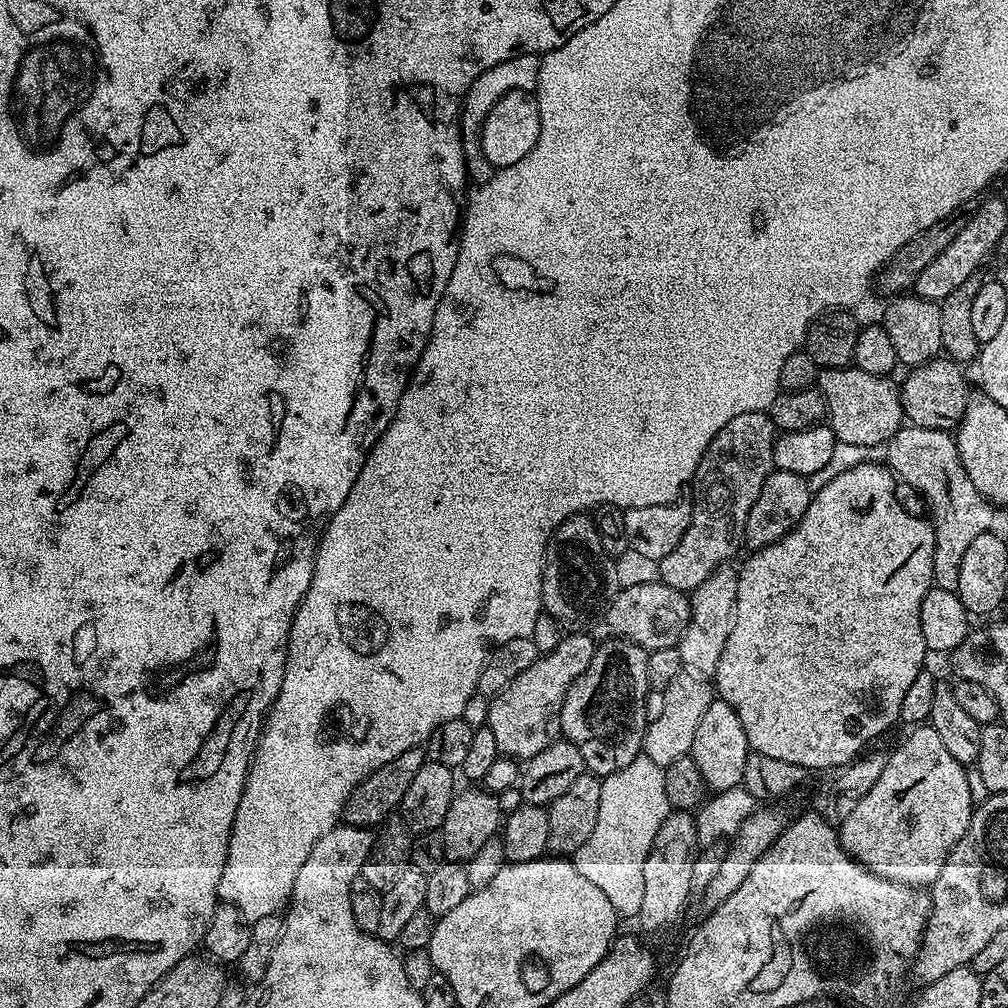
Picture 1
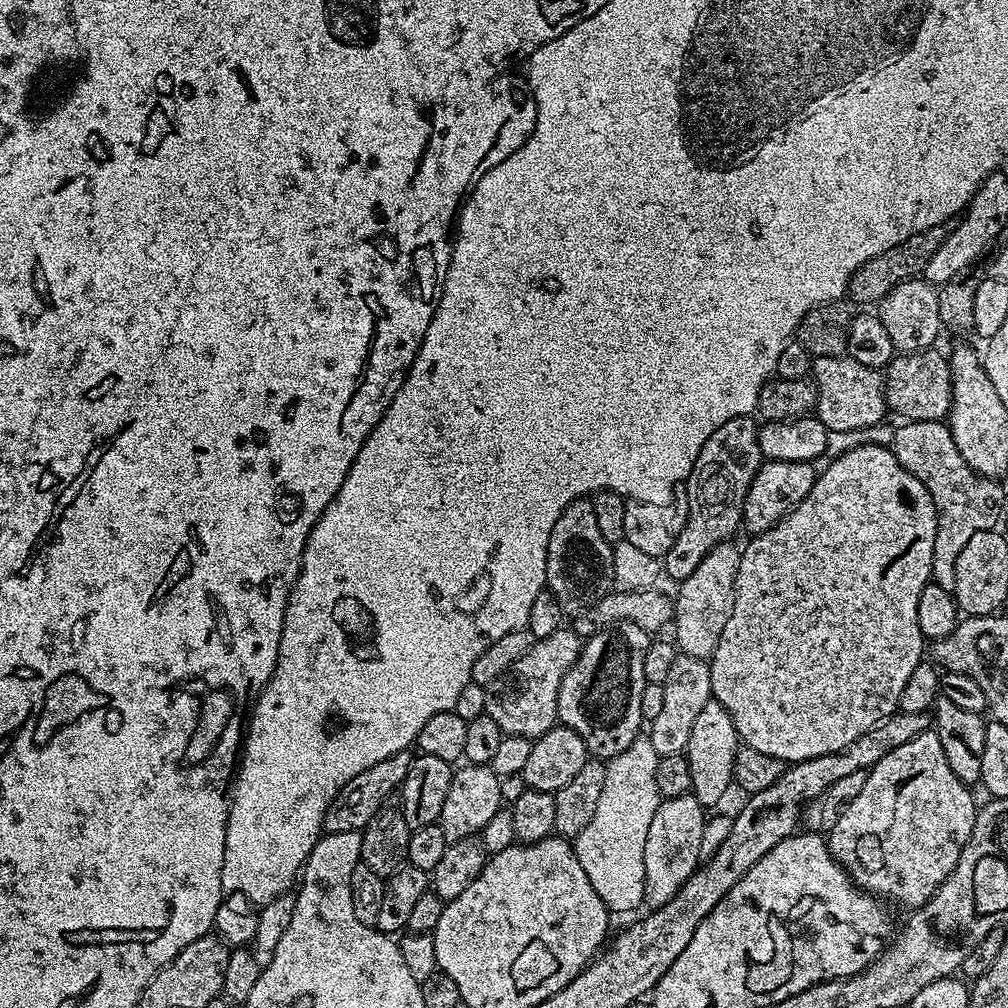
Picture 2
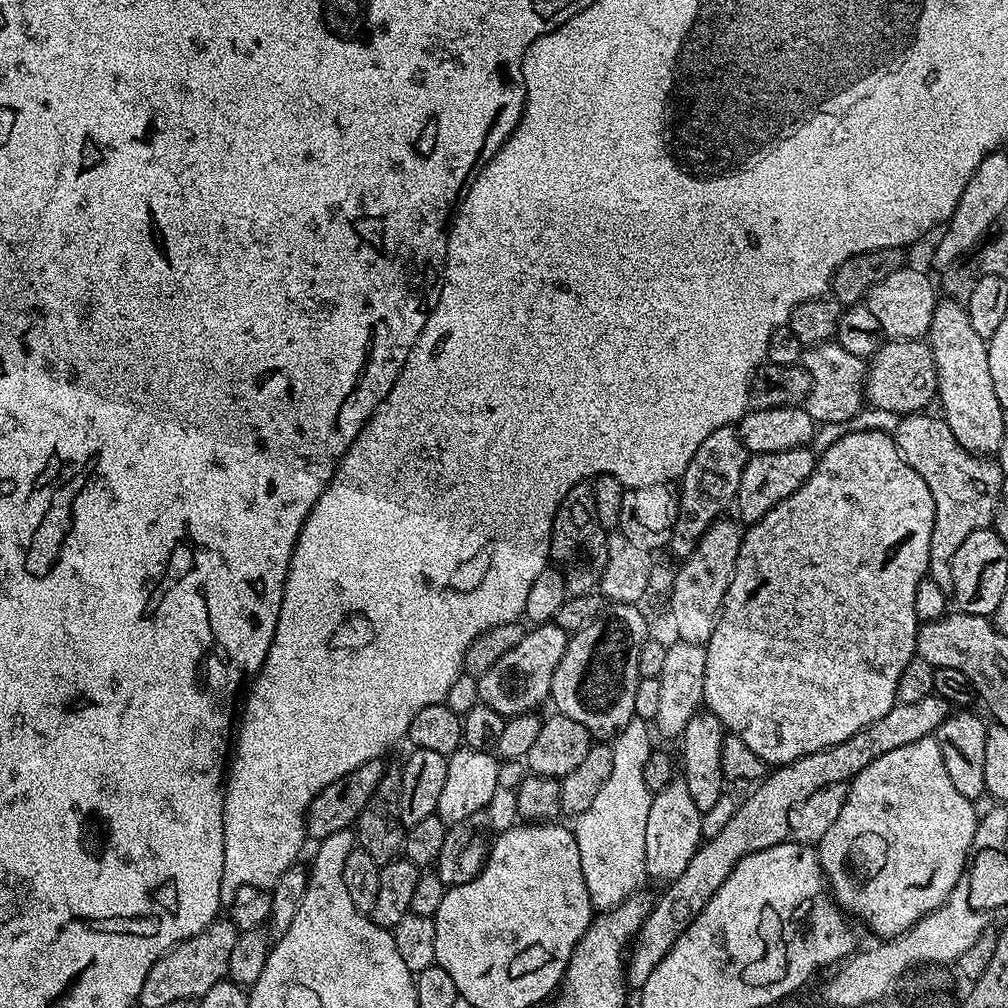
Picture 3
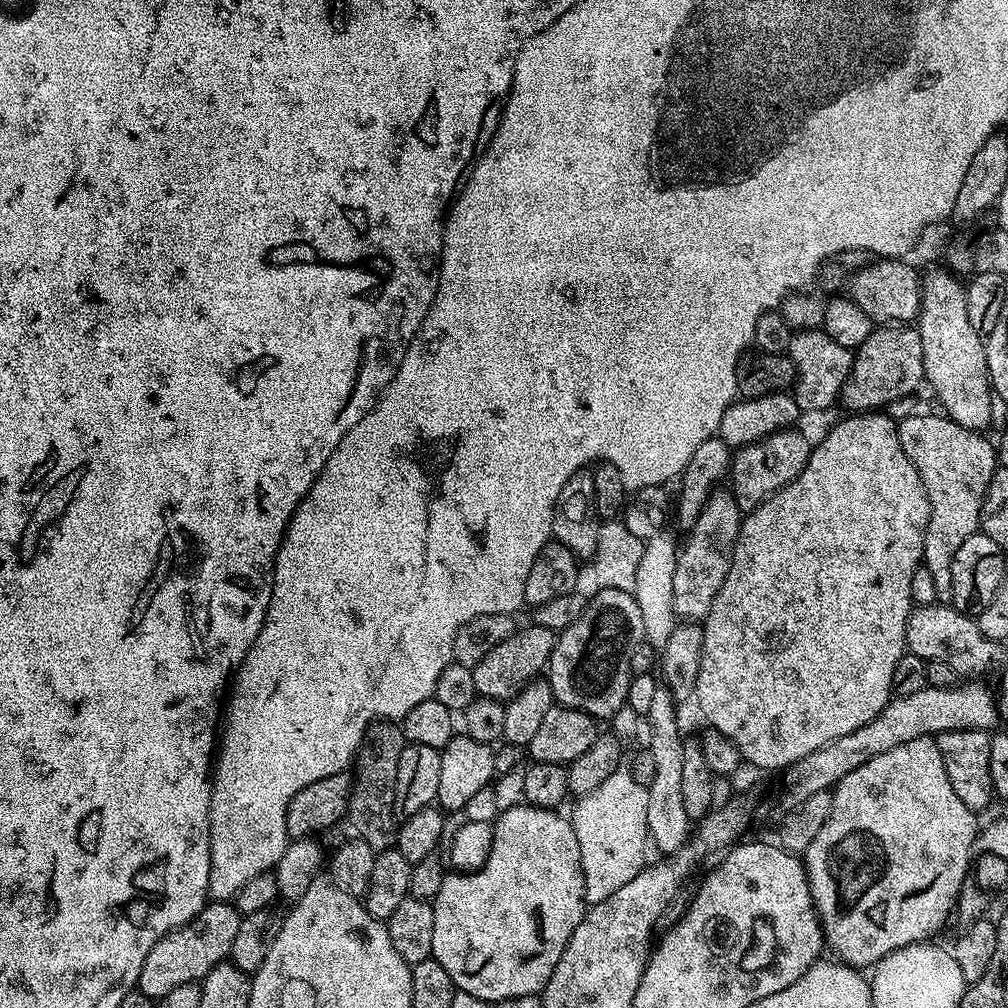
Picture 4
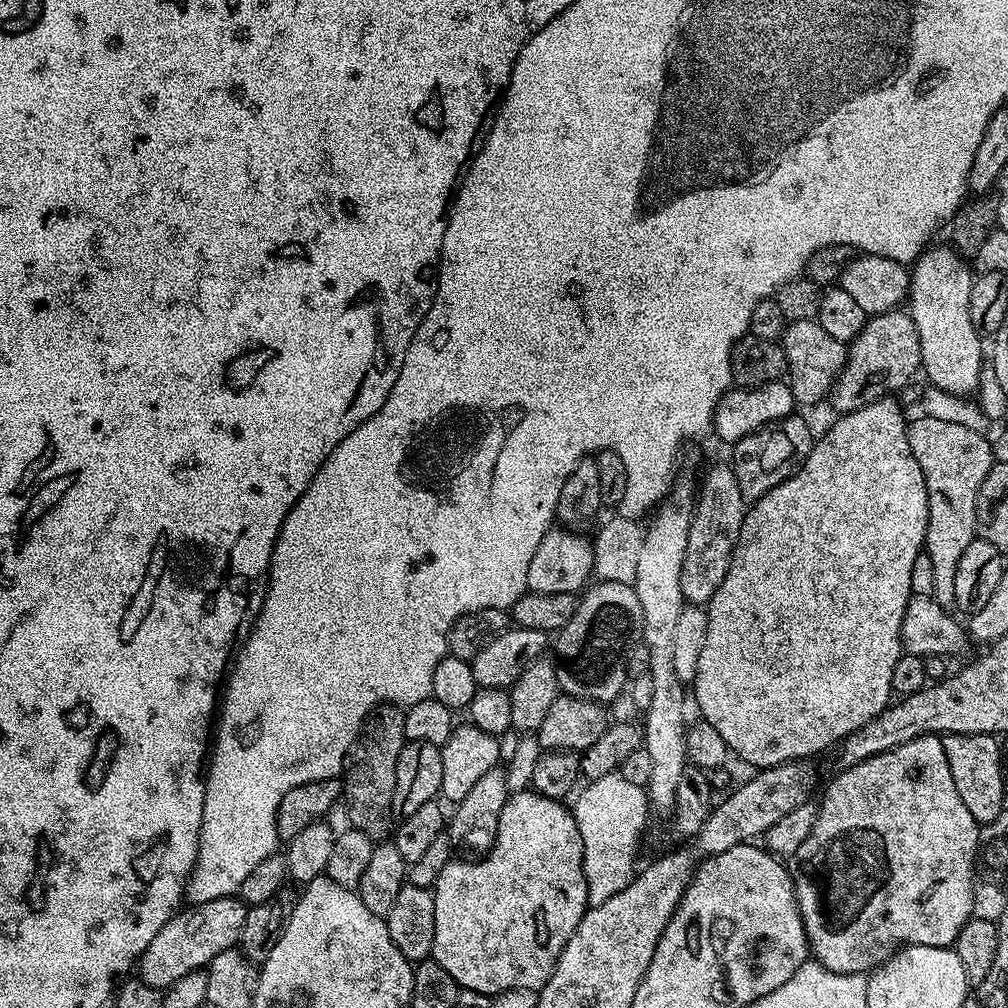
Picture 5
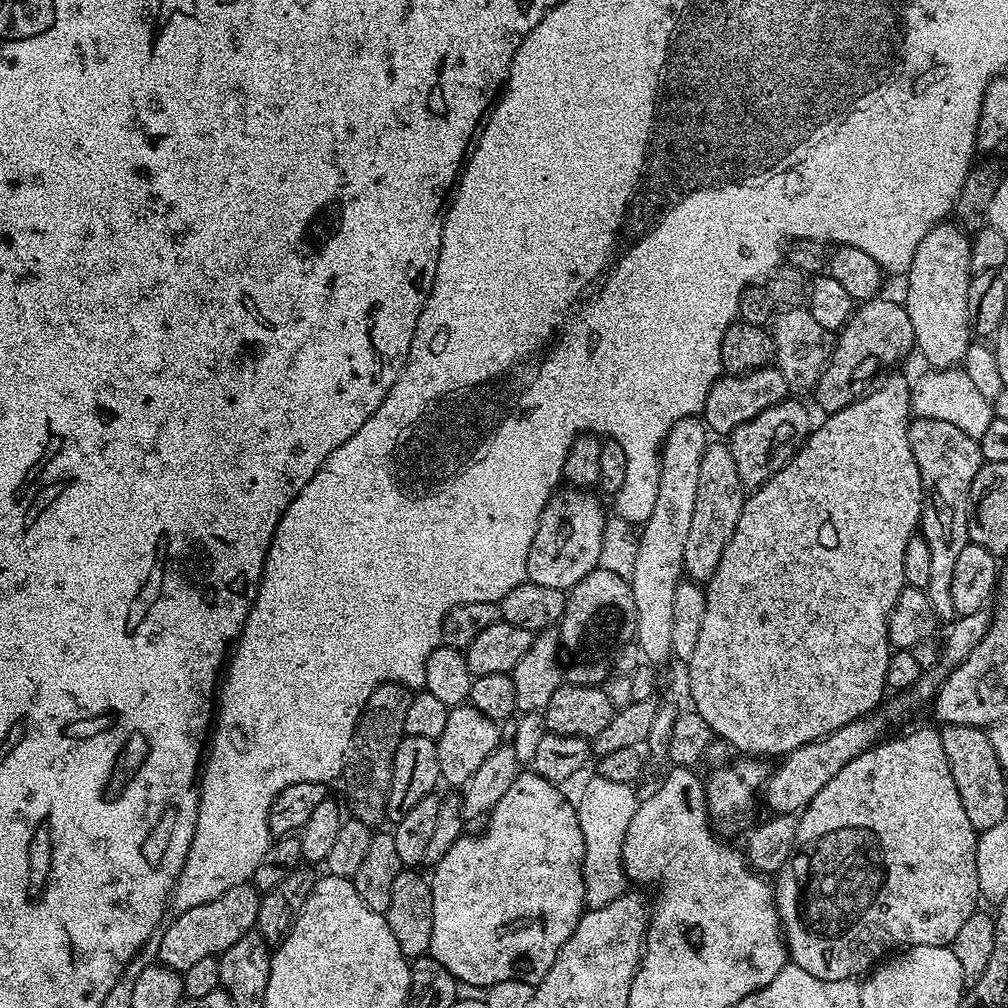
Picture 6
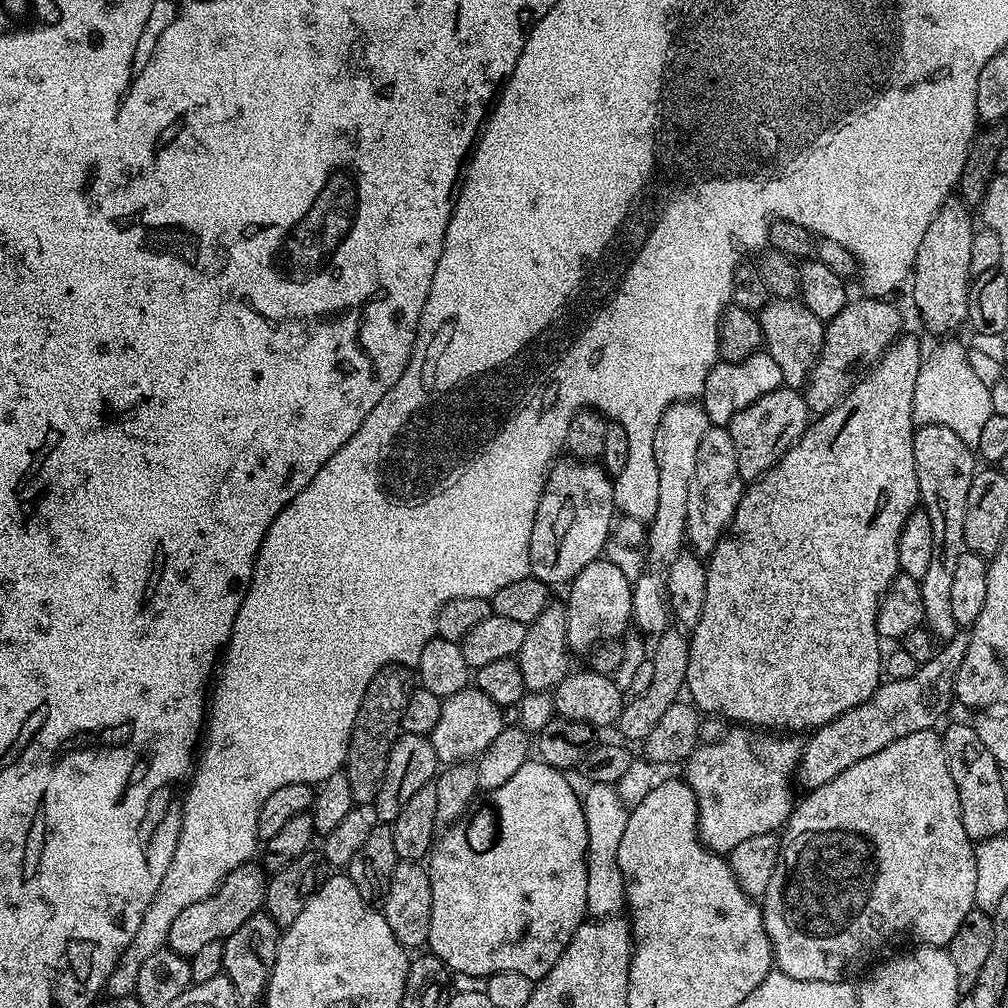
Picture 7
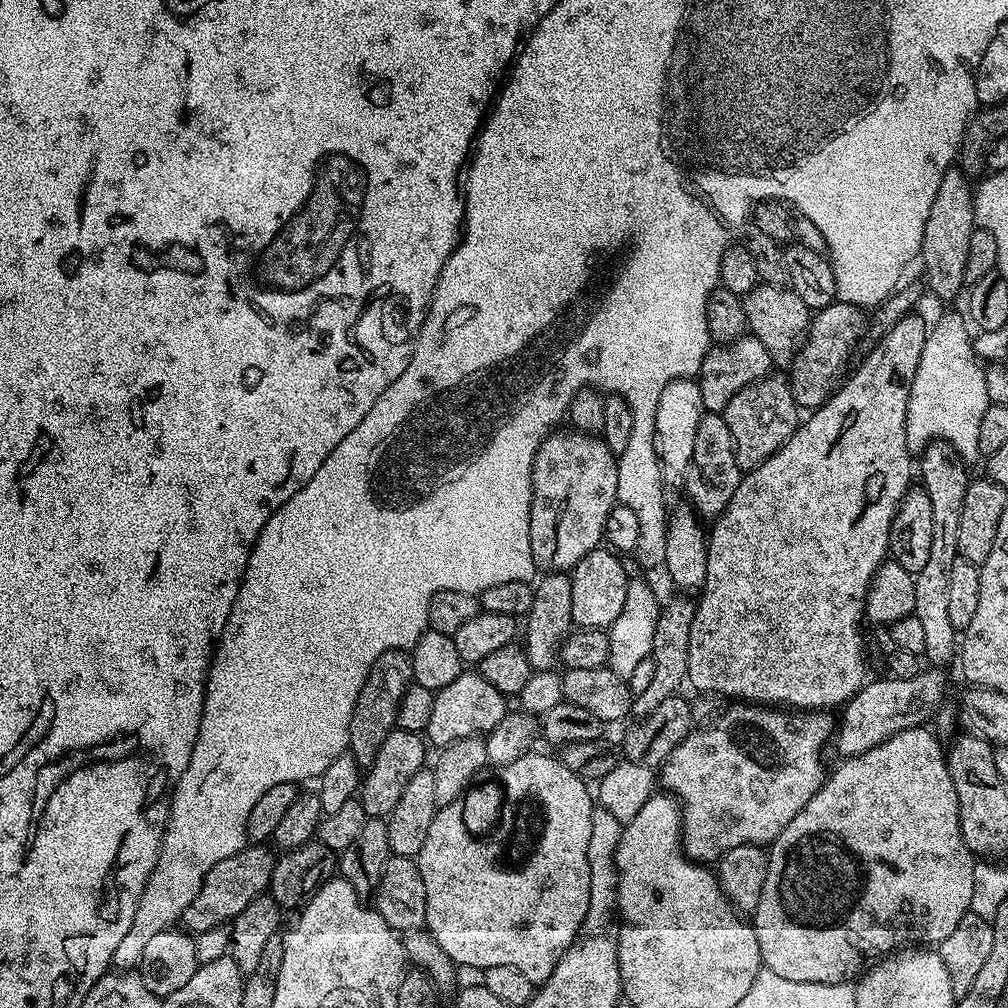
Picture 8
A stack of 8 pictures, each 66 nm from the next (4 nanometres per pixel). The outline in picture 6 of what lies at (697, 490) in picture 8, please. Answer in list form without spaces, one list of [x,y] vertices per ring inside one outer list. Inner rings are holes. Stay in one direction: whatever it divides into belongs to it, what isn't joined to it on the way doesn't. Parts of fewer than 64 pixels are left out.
[[[709,443],[707,450],[702,454],[694,518],[690,521],[690,534],[686,534],[686,551],[682,554],[684,576],[689,581],[707,582],[714,570],[718,570],[718,562],[722,562],[722,550],[726,550],[726,542],[730,542],[734,526],[738,526],[745,499],[746,489],[738,478],[734,454],[730,454],[727,443]]]

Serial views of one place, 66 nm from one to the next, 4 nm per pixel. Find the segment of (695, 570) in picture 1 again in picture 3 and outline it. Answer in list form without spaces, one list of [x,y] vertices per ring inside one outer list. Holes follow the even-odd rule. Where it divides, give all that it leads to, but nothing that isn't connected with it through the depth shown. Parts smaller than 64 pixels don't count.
[[[732,426],[714,430],[714,434],[710,434],[702,446],[698,446],[698,454],[690,458],[690,466],[686,466],[678,484],[678,515],[670,541],[670,549],[678,558],[691,555],[712,523],[721,519],[727,513],[724,512],[727,508],[729,511],[733,507],[749,455],[740,440],[739,431]]]

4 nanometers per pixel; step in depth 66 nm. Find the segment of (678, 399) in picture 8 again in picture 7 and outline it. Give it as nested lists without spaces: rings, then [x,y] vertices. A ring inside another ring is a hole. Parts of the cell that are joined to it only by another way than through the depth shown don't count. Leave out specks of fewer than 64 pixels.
[[[695,399],[679,400],[672,404],[658,430],[654,430],[654,462],[658,466],[658,510],[647,525],[646,551],[652,560],[667,562],[675,558],[685,547],[686,501],[690,498],[690,486],[696,483],[696,459],[698,445],[709,428],[703,403]]]

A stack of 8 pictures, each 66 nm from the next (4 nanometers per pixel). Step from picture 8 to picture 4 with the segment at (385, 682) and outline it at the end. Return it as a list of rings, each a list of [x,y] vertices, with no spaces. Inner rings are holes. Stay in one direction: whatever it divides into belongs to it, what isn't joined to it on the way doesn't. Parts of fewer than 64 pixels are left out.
[[[377,723],[371,729],[370,739],[363,751],[359,753],[358,763],[354,768],[355,784],[347,819],[352,820],[352,828],[356,831],[353,833],[359,839],[365,840],[376,853],[396,847],[396,834],[401,826],[401,821],[396,820],[396,816],[398,817],[396,779],[398,762],[402,758],[404,747],[406,747],[404,729],[399,723]]]

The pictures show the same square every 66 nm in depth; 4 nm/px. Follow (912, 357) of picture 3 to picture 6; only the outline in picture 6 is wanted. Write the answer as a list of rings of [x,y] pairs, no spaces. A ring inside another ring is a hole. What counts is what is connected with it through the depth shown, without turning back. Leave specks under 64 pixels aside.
[[[873,298],[861,303],[835,337],[828,365],[814,389],[816,404],[821,408],[821,413],[831,414],[853,404],[865,395],[864,384],[871,385],[881,373],[888,370],[883,368],[898,363],[908,351],[913,351],[916,339],[914,326],[910,326],[910,314],[906,314],[899,299],[884,299]]]

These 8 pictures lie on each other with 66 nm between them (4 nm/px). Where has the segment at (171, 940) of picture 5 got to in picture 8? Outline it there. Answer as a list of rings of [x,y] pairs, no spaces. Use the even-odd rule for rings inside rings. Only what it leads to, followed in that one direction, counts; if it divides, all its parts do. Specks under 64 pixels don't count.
[[[252,844],[245,846],[238,854],[230,854],[230,858],[222,858],[222,862],[218,862],[212,867],[210,874],[206,874],[202,890],[198,890],[198,898],[194,898],[194,902],[190,902],[190,906],[184,911],[183,927],[189,933],[199,934],[215,927],[231,925],[236,916],[242,914],[242,910],[246,910],[250,902],[254,902],[254,898],[269,891],[277,862],[277,857],[272,856],[271,851],[273,849],[264,844]]]

